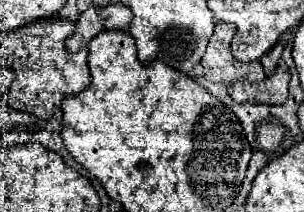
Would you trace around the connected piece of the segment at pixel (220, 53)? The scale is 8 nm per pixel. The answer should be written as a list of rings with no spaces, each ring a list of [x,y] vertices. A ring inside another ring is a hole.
[[[216,22],[214,34],[208,42],[208,48],[202,56],[204,76],[212,82],[260,82],[262,80],[262,64],[260,62],[238,62],[230,54],[230,40],[234,38],[234,26],[226,26],[226,22]]]

